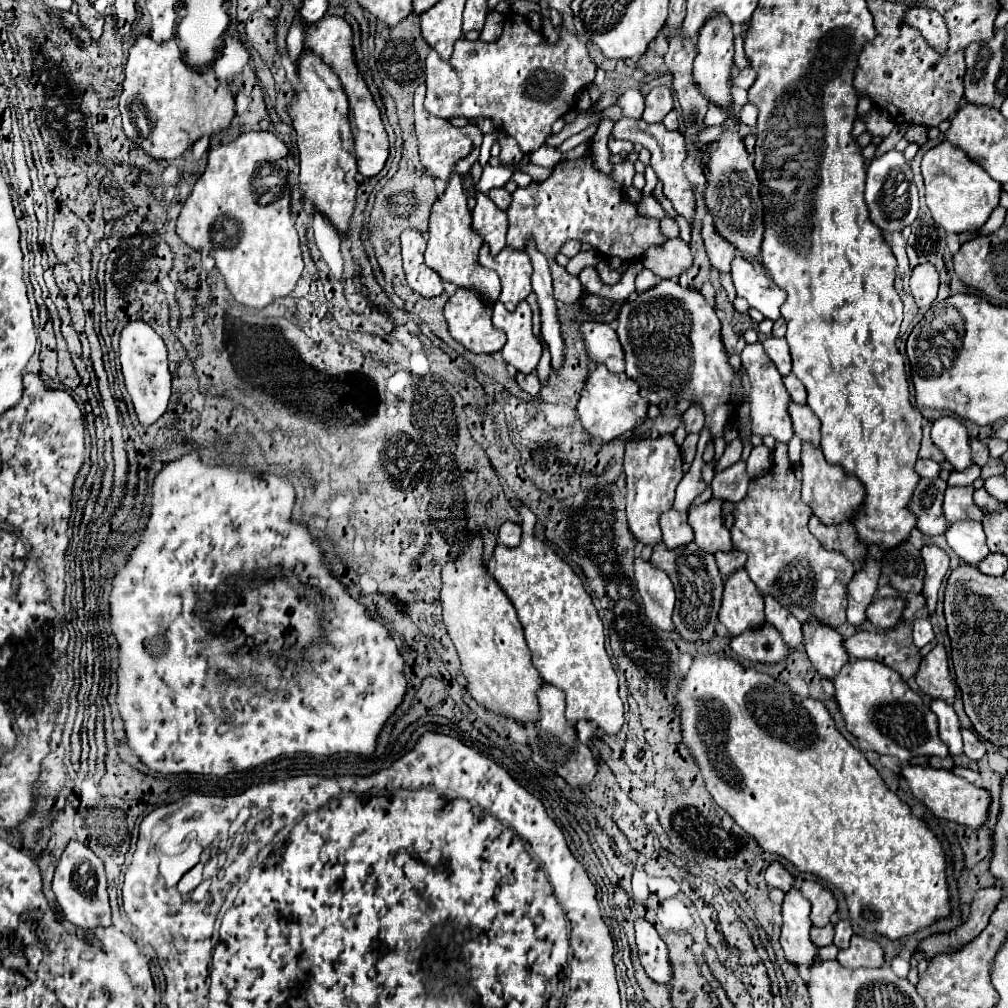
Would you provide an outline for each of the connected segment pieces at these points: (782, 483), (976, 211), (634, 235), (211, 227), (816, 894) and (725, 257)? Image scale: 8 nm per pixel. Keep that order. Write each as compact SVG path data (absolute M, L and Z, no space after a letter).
M776 443L772 469L762 477L750 481L746 497L732 505L732 513L732 543L736 549L748 555L744 569L748 571L750 579L762 595L772 595L774 599L778 599L782 607L786 607L800 623L806 623L810 617L816 617L830 627L840 627L842 623L846 623L846 585L854 575L854 565L842 553L824 549L822 543L818 543L818 539L808 531L808 519L812 511L800 499L800 481L794 477L794 469L788 461L786 443Z
M942 141L940 145L926 151L922 157L922 177L926 185L926 205L932 213L932 219L948 233L980 229L1000 203L1002 185L950 141Z
M590 155L576 161L560 161L552 175L528 187L518 187L512 193L508 245L524 249L526 237L534 235L536 247L548 257L550 269L556 269L554 255L568 239L590 243L605 259L618 257L631 262L640 259L650 245L662 245L666 237L660 231L660 221L640 217L636 203L626 203L624 187L610 175L594 169Z
M248 131L210 151L206 171L196 181L178 217L176 231L192 249L216 259L234 299L262 309L294 291L304 261L290 213L288 147L270 131Z
M802 881L800 883L800 891L802 895L812 903L812 925L814 927L824 927L830 923L830 915L836 911L838 901L832 895L832 891L828 887L824 887L818 881Z
M704 219L702 237L704 237L704 245L706 245L712 267L720 273L730 273L730 263L734 261L738 251L734 249L734 245L730 245L726 239L722 239L722 235L718 235L712 219Z

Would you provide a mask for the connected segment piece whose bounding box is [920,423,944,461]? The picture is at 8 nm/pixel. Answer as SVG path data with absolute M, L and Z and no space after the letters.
M930 423L924 425L924 437L922 437L920 457L924 457L924 459L934 459L934 461L944 461L942 451L938 451L938 447L936 447L936 445L932 443L932 439L930 439Z

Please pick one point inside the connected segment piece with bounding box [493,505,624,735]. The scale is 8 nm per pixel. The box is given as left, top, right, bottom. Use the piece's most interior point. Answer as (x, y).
(563, 630)

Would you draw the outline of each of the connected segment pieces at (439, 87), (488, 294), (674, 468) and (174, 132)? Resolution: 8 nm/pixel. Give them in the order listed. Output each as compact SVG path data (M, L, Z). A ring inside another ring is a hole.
M510 13L506 17L504 31L498 41L484 43L484 41L460 39L454 45L454 55L450 61L442 61L436 51L432 51L426 57L428 93L426 93L424 107L432 115L444 117L444 119L448 119L452 115L466 117L466 119L474 119L474 117L492 119L492 123L496 125L498 131L516 139L522 153L532 153L552 133L552 123L574 109L576 93L594 81L596 69L598 69L598 65L590 59L586 43L580 41L574 35L574 31L570 31L568 27L562 27L560 39L554 45L550 45L550 43L546 43L546 39L540 31L530 27L526 17L522 17L518 13Z
M450 175L448 187L442 197L436 199L430 215L430 231L428 231L428 247L424 253L426 263L448 283L458 287L478 289L488 303L494 303L500 295L500 279L498 273L492 269L484 269L478 263L478 249L482 247L484 239L472 227L472 213L466 205L466 193L462 185L462 177Z
M668 433L656 439L640 439L626 443L624 473L626 473L626 513L630 531L640 543L656 545L662 541L658 519L664 511L672 509L676 485L684 477L680 447L676 445L674 435Z
M138 35L136 43L130 47L124 77L126 77L124 91L120 95L120 113L122 113L124 133L154 159L180 157L202 135L216 135L216 133L228 129L232 117L236 115L232 87L228 83L222 83L216 79L212 65L208 65L206 69L188 67L176 39L170 39L166 43L156 43L148 35Z

